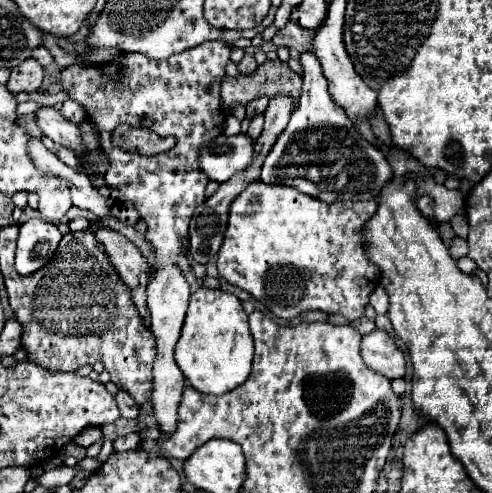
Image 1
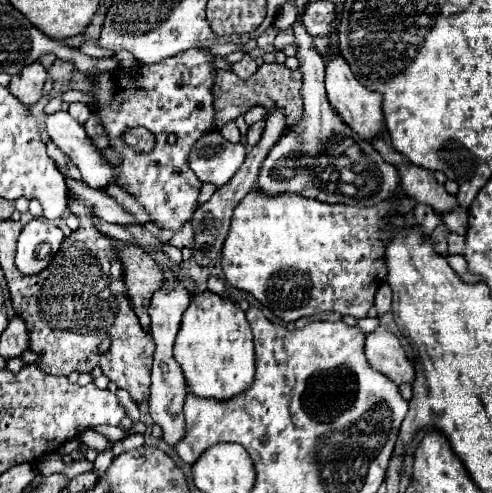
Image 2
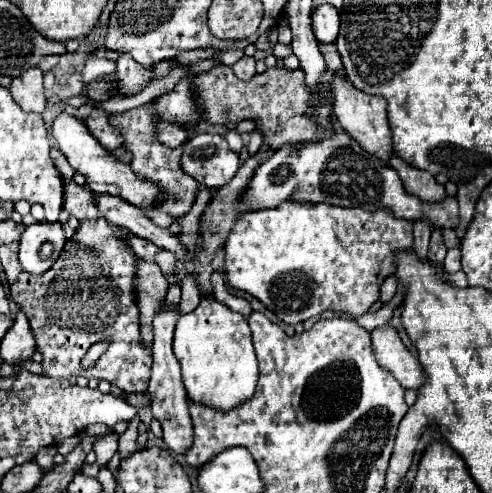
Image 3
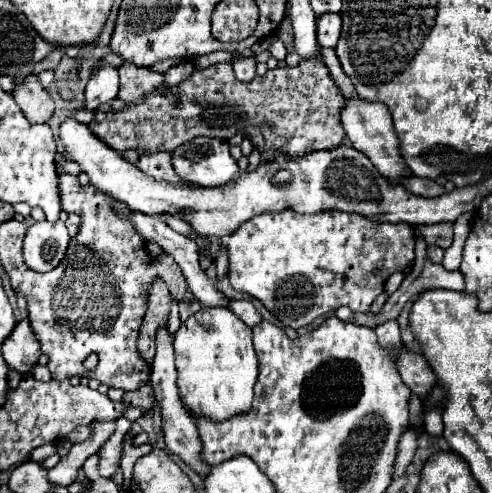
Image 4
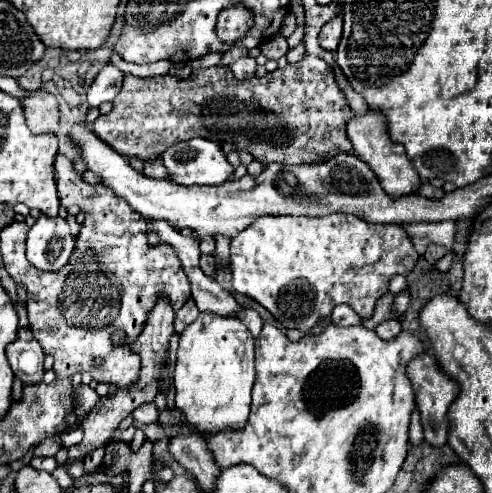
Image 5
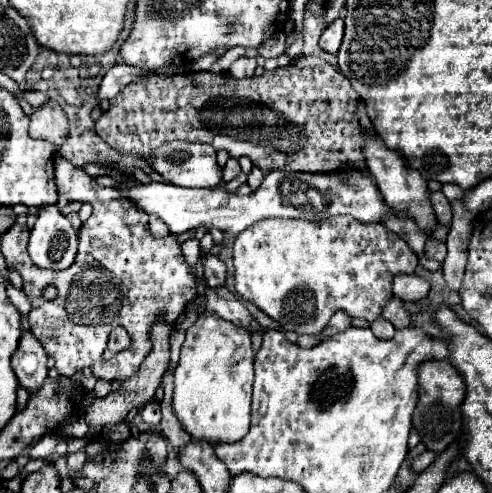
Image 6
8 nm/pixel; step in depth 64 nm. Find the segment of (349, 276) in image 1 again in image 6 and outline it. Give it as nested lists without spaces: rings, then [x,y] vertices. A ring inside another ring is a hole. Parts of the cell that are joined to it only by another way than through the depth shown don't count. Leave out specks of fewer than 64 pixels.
[[[346,216],[320,222],[268,218],[252,224],[252,228],[246,228],[234,240],[236,292],[244,300],[254,302],[284,330],[292,330],[296,334],[318,334],[336,310],[344,310],[352,318],[374,322],[380,316],[382,306],[392,296],[392,278],[396,274],[414,274],[416,266],[418,256],[404,238],[398,242],[398,234],[390,232],[384,224],[362,224],[358,220],[348,220]]]

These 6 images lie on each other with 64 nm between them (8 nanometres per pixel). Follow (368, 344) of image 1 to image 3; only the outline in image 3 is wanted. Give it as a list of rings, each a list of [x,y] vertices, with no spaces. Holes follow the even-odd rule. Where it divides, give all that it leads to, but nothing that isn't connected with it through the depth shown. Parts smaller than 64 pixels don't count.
[[[386,324],[372,332],[372,352],[376,354],[378,366],[390,372],[404,388],[416,390],[424,382],[418,358],[408,352],[392,326]]]

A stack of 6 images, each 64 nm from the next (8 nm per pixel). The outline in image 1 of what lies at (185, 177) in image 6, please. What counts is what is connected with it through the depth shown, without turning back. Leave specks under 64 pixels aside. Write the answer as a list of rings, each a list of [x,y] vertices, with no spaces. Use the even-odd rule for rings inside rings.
[[[240,132],[236,136],[220,134],[212,144],[200,152],[200,168],[210,180],[226,182],[232,176],[244,172],[254,158],[254,140]]]

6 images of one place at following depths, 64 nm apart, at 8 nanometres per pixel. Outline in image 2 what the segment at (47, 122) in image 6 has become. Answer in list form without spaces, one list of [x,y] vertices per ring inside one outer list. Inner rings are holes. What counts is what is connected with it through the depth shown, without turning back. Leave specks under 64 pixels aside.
[[[34,62],[24,66],[22,72],[10,80],[8,90],[18,100],[22,100],[22,104],[34,104],[42,96],[44,82],[46,82],[46,70],[40,62]]]

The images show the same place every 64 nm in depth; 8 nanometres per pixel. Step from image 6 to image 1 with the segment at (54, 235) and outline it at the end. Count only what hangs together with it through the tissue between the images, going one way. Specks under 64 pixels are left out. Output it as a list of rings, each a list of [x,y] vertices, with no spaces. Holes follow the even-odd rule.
[[[30,218],[20,224],[16,246],[16,270],[27,276],[40,270],[56,252],[62,234],[52,222]]]

